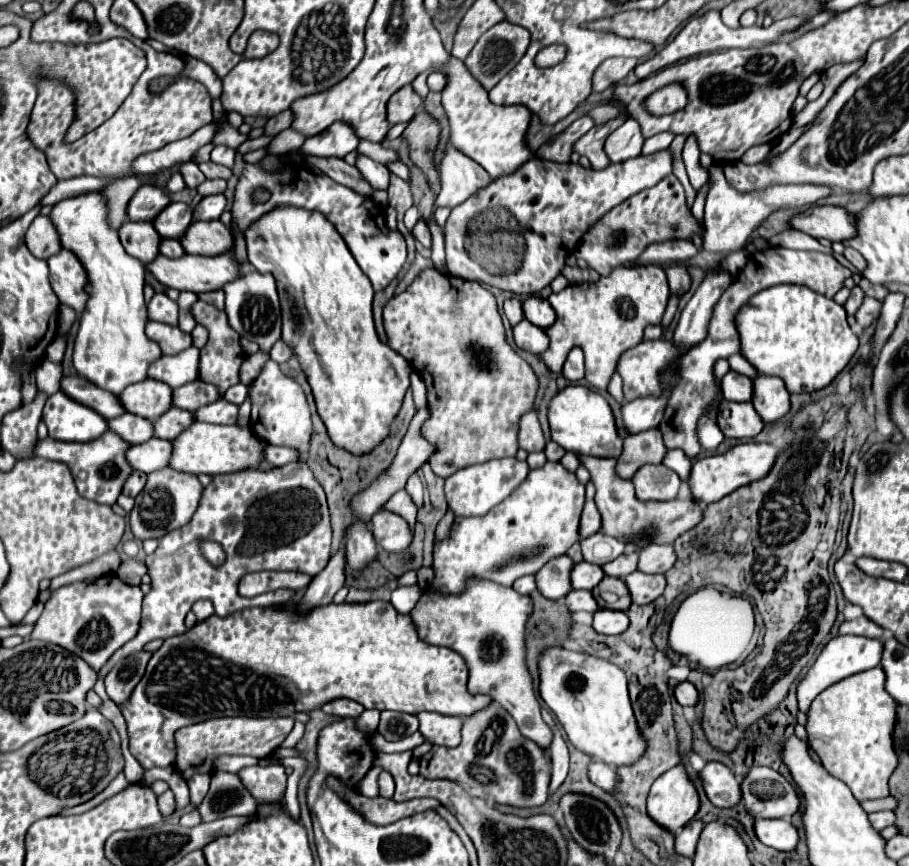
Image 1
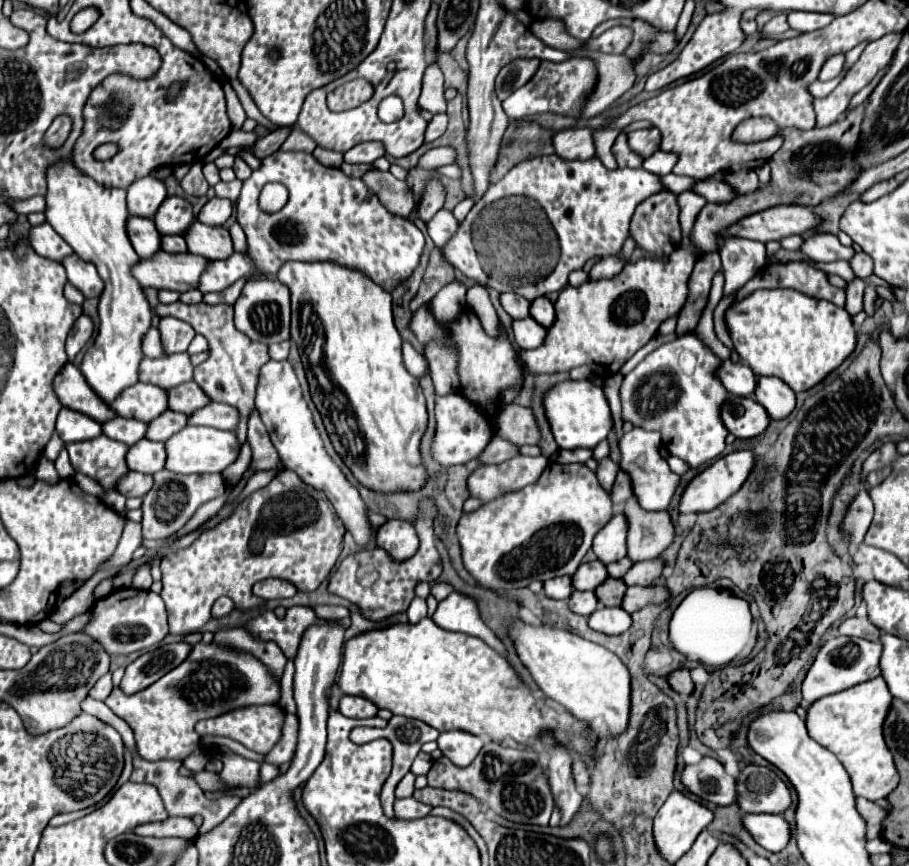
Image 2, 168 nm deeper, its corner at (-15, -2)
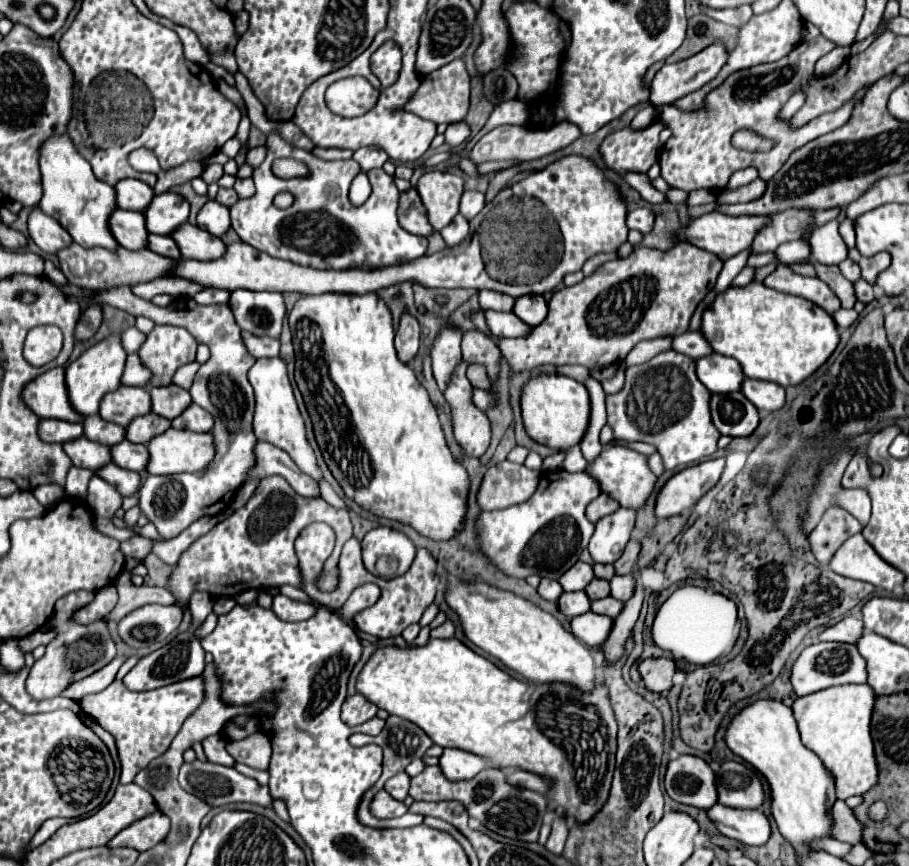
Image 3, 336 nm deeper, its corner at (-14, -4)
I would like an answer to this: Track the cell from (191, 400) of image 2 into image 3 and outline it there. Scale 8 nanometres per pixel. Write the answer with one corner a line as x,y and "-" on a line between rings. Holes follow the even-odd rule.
170,384
166,388
152,388
150,396
152,396
152,412
164,416
166,420
174,420
182,410
186,410
192,404
190,392
176,384

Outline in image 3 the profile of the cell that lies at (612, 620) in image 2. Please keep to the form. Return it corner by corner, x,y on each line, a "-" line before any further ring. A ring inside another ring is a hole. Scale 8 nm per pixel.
586,612
570,620
570,632
578,640
582,640
588,648
602,644
610,634
610,626
612,626
612,618
594,612

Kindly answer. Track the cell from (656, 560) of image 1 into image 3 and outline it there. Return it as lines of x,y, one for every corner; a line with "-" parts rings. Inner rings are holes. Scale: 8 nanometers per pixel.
632,574
614,576
610,580
610,596
612,598
626,602
632,596
632,592
634,592
634,578
632,578

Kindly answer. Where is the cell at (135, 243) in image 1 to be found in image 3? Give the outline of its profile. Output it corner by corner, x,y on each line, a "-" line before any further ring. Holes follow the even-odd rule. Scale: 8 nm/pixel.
116,208
110,214
108,226
110,226
114,240
122,248
128,248
128,250
146,248
148,230
146,230
146,222
144,222
142,212
122,212
120,208

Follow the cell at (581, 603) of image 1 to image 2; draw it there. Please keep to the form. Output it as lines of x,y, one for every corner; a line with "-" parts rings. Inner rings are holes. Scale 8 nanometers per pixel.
575,590
569,598
569,608
581,616
591,616
597,610
597,604
599,600
595,598
595,592
577,592

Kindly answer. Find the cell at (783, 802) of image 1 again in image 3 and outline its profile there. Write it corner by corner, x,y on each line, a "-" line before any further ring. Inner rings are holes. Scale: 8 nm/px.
722,762
716,772
718,804
730,808
760,808
764,800
762,782
754,770
740,762

